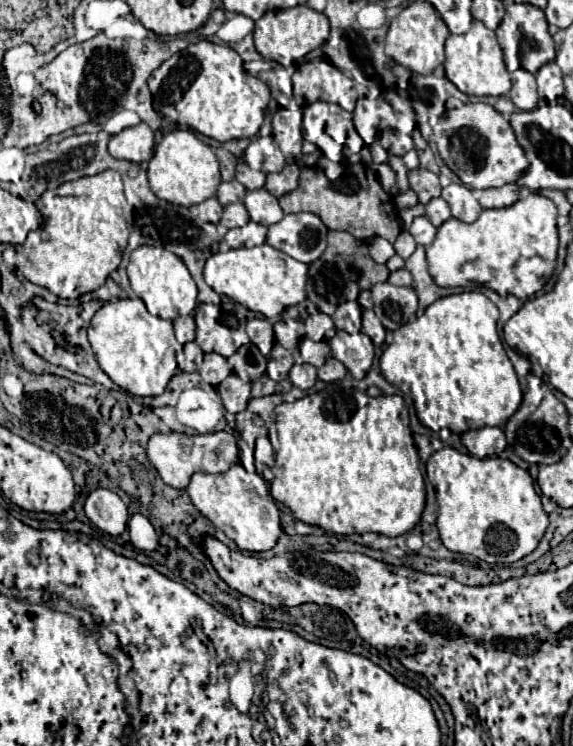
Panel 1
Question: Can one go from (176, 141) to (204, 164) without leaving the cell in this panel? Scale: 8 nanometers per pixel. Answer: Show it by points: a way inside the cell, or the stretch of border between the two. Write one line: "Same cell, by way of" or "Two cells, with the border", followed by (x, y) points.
Same cell, by way of (185, 160)

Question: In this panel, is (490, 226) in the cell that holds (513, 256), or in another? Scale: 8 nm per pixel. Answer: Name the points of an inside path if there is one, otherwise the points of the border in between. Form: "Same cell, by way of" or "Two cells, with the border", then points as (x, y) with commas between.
Same cell, by way of (504, 241)

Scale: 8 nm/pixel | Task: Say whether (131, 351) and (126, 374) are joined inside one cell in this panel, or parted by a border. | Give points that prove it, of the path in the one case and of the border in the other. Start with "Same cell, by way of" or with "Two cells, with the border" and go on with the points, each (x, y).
Same cell, by way of (136, 365)

